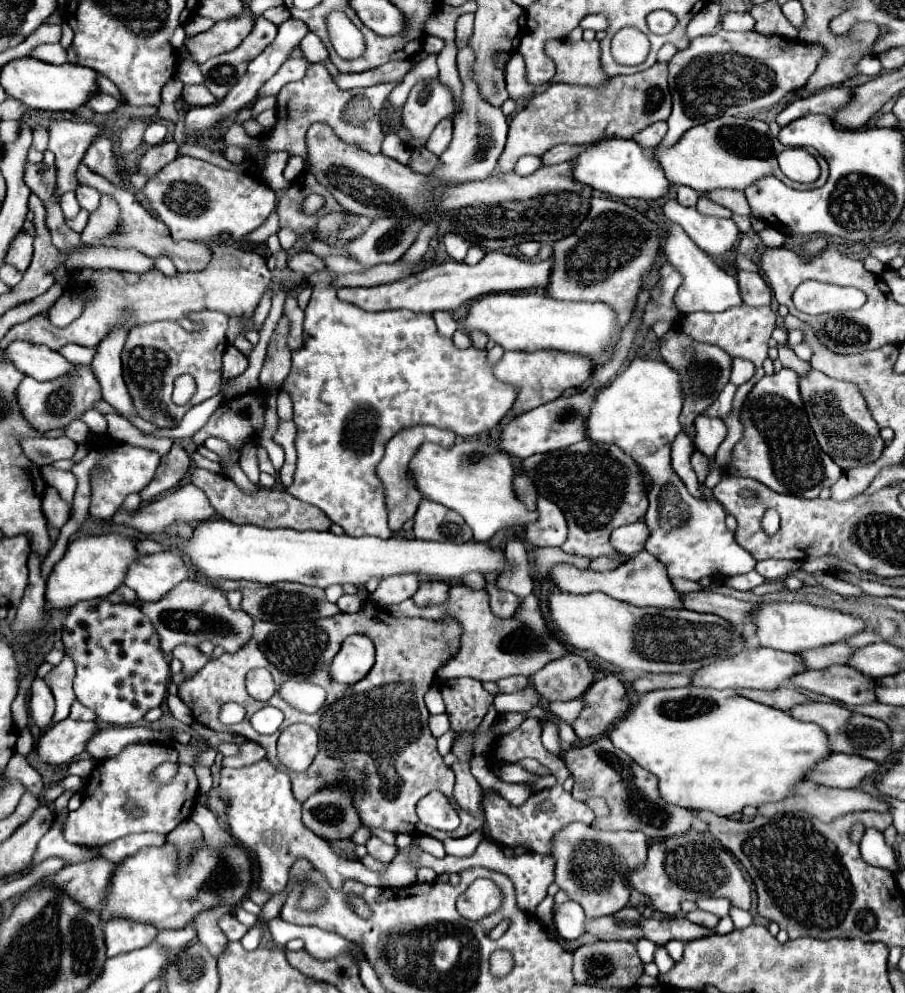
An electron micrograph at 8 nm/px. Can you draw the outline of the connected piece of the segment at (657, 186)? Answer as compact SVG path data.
M611 138L585 150L581 158L575 158L573 176L581 184L593 186L595 190L601 190L617 198L659 200L659 198L665 198L671 188L671 182L665 178L665 172L661 164L653 158L653 154L641 148L637 142L625 140L625 138Z

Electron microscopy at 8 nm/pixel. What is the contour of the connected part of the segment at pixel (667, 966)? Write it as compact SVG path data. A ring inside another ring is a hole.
M661 946L657 952L655 952L655 964L659 966L659 972L661 974L667 974L671 968L673 968L673 958L667 954L667 950Z

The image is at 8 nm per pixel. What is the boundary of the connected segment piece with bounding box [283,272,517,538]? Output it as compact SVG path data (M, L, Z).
M321 272L315 274L309 282L315 286L313 296L309 300L309 306L305 308L305 334L303 334L303 346L299 350L293 350L293 366L291 372L287 376L287 380L283 382L283 390L287 390L291 394L293 400L293 422L297 426L297 436L295 436L295 448L297 448L297 472L295 472L295 482L287 488L289 494L293 494L295 498L309 502L313 506L317 506L319 510L323 510L331 522L339 524L345 534L349 536L379 536L379 538L389 538L391 530L387 526L387 510L385 510L385 494L381 494L381 482L377 482L377 474L375 474L375 466L377 462L383 458L383 450L385 444L401 430L411 428L411 426L437 426L443 430L451 430L457 436L475 436L481 434L485 430L491 430L493 426L497 426L501 422L501 418L509 412L509 408L513 406L513 398L517 396L517 392L513 390L513 386L505 386L503 382L497 382L497 378L493 376L493 364L487 360L487 350L479 350L475 346L469 346L465 350L457 348L453 344L451 338L445 338L437 332L437 326L433 324L433 318L429 314L413 314L409 310L389 310L389 312L365 312L359 306L351 306L347 302L341 302L337 298L337 288L331 284L333 274L331 272Z

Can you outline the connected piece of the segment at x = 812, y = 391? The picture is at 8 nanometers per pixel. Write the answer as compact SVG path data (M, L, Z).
M811 370L805 378L801 378L801 398L805 402L805 410L811 420L811 428L819 440L819 446L843 470L871 464L881 456L885 442L879 436L879 426L871 418L869 408L865 406L865 400L861 398L861 392L855 386Z

